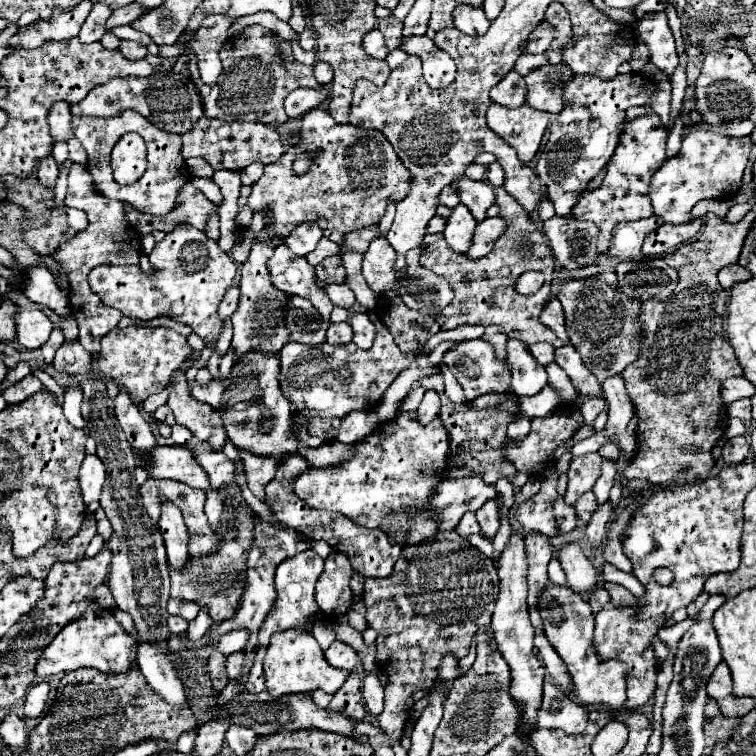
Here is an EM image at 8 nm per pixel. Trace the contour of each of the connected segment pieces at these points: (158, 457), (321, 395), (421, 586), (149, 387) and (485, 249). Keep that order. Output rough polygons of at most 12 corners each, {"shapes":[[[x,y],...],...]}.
{"shapes":[[[155,446],[145,456],[151,478],[209,490],[209,476],[183,446]],[[377,326],[355,344],[281,350],[279,386],[303,418],[377,408],[417,356]],[[473,546],[365,580],[401,740],[447,652],[491,624],[499,578]],[[171,328],[101,340],[101,374],[133,400],[163,392],[193,354]],[[487,218],[475,228],[469,258],[487,256],[503,236],[503,218]]]}

